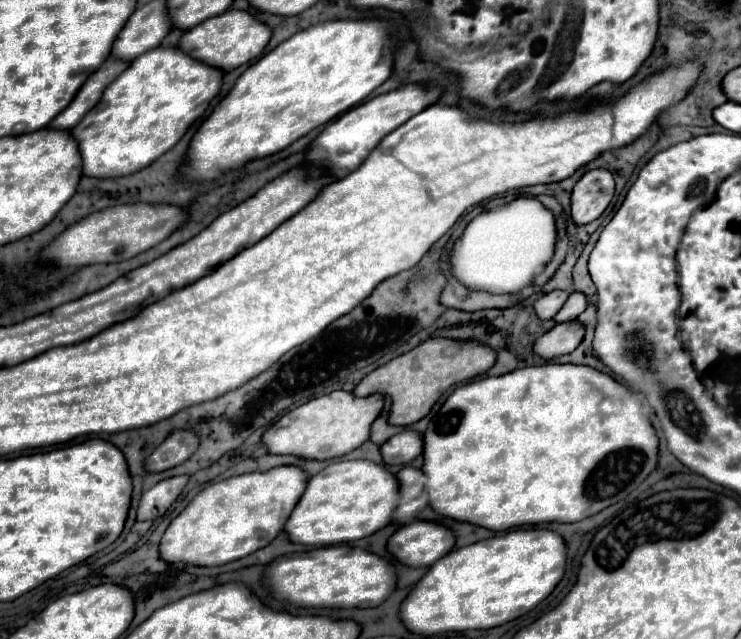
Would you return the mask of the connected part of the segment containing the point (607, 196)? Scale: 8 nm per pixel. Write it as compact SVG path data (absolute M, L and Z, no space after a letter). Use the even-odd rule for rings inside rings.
M604 169L586 172L574 186L570 208L572 222L576 226L584 226L602 216L614 196L614 178Z

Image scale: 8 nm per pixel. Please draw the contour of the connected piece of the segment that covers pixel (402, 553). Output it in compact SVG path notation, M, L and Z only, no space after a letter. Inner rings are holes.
M416 520L402 526L390 540L388 550L406 566L432 566L446 556L456 544L456 536L450 528Z

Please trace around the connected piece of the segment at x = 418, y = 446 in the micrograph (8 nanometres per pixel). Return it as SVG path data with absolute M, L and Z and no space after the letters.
M402 430L384 442L380 450L386 464L410 464L424 450L424 436L416 430Z

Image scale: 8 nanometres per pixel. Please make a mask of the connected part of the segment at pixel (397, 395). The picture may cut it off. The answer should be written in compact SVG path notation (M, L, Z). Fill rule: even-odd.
M428 338L410 352L390 360L388 364L376 368L352 390L356 396L384 394L392 398L390 422L396 426L410 426L422 420L438 398L454 384L472 380L496 364L496 352L476 340L452 340L452 338Z

